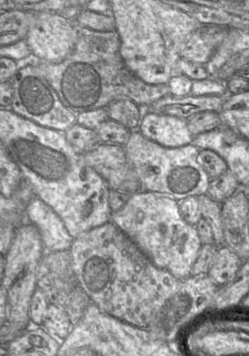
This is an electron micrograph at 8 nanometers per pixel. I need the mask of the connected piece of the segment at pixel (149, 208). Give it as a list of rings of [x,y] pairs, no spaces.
[[[140,190],[131,194],[129,200],[120,210],[112,212],[110,222],[114,223],[123,231],[157,268],[168,271],[181,281],[191,275],[202,243],[196,226],[187,223],[183,219],[180,213],[179,203],[174,198],[163,194]]]

